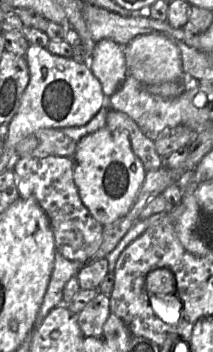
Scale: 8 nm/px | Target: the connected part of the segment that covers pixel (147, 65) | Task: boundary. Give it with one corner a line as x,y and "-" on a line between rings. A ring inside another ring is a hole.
145,34
135,37
127,45
122,46
127,67
127,75
133,76
143,84
161,84
165,82
182,82
185,87
189,81
197,81
184,73
178,48
166,37

